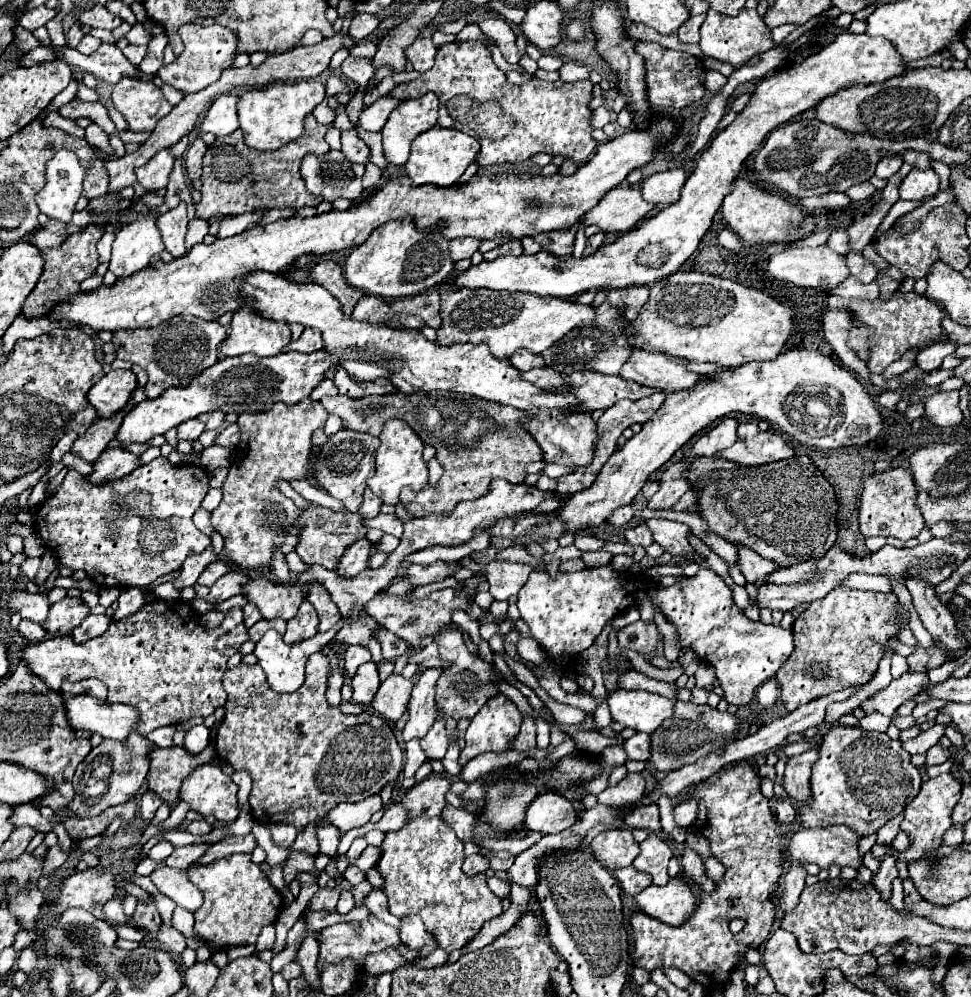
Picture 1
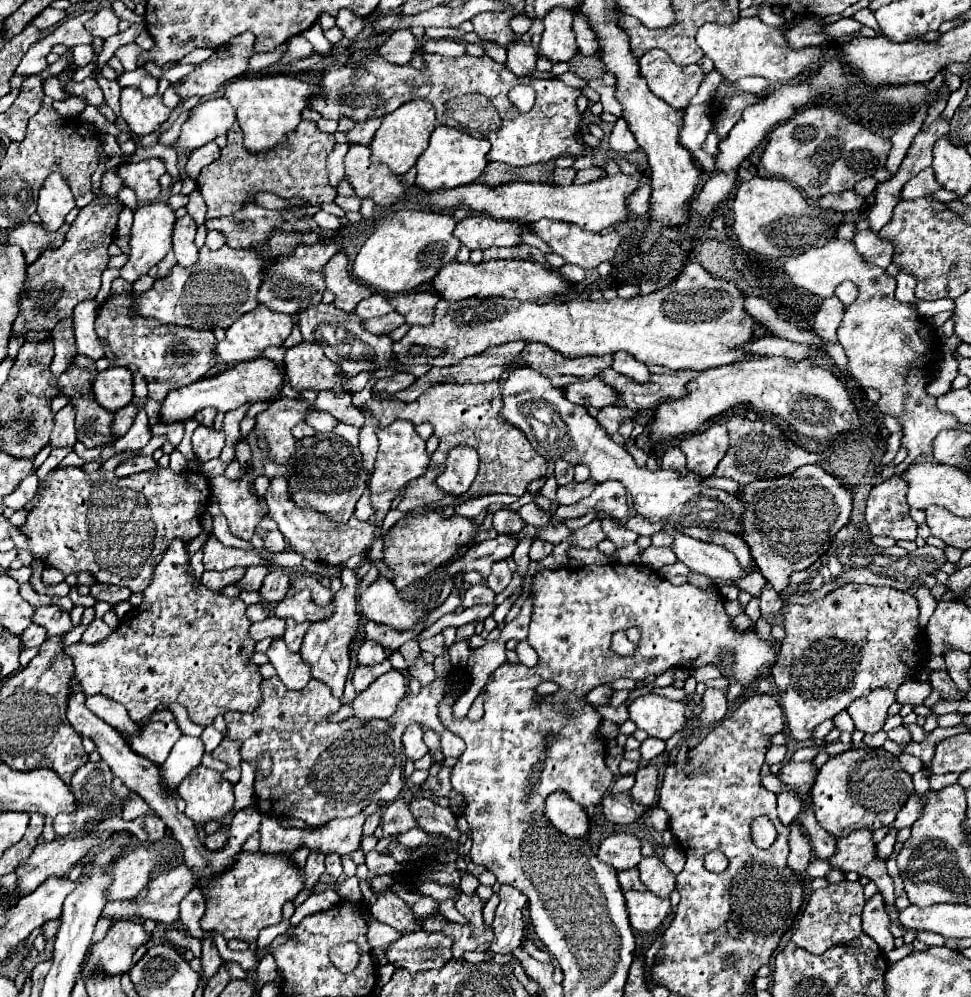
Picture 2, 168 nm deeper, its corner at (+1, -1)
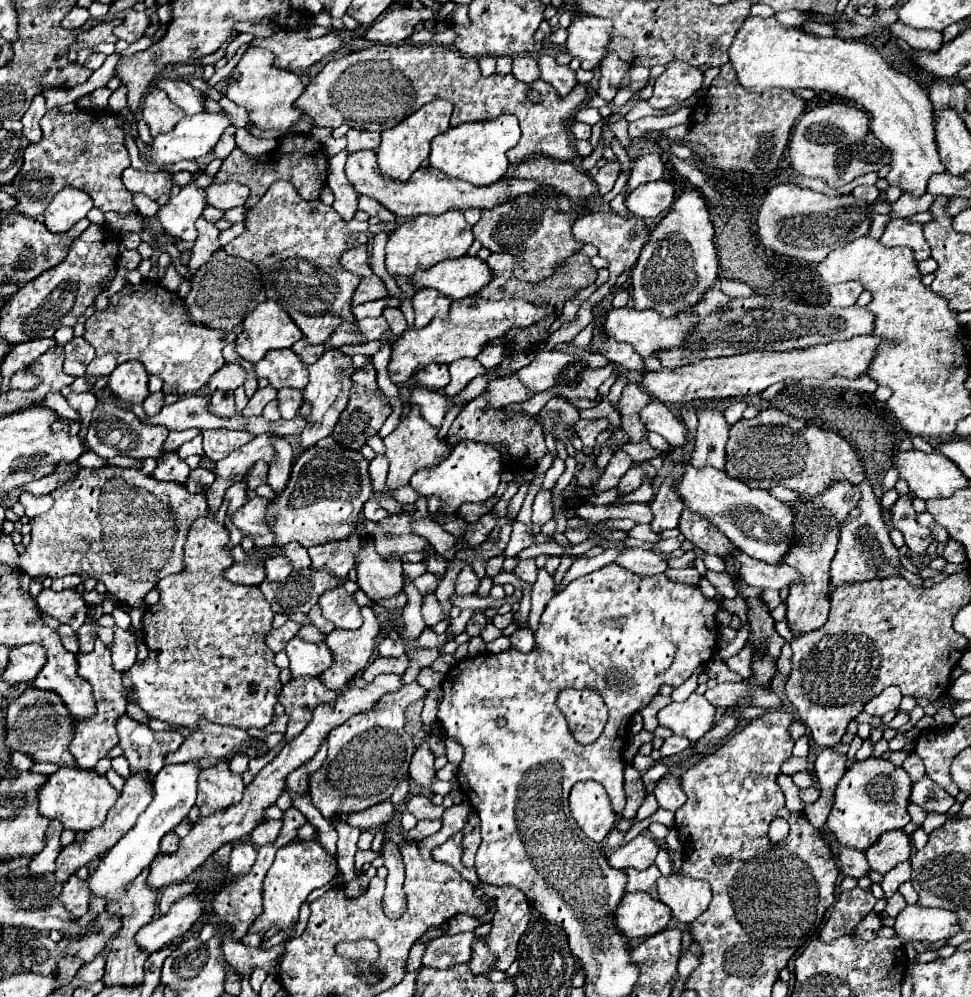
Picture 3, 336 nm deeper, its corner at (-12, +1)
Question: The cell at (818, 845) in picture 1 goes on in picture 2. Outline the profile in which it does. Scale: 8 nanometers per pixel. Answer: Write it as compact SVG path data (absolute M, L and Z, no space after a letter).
M854 830L848 838L838 838L838 848L836 854L830 858L830 864L842 872L856 872L860 876L868 876L876 886L878 892L884 896L886 904L894 904L894 882L886 872L886 860L876 856L876 844L872 840L872 832L870 830Z

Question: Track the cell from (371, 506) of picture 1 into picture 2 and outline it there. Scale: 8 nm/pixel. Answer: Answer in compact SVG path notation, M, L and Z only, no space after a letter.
M364 492L364 494L360 496L360 500L356 502L356 512L354 512L354 516L356 516L358 520L370 520L372 514L374 514L374 510L372 510L372 506L370 506L370 494Z

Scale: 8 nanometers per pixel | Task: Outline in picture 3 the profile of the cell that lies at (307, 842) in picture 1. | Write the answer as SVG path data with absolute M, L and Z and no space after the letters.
M267 820L263 824L259 824L251 834L251 842L255 846L265 846L265 844L273 844L279 836L279 830L281 830L281 820Z

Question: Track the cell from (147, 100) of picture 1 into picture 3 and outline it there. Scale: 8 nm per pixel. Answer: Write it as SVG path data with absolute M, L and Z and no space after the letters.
M151 90L145 94L143 98L143 120L147 122L151 136L159 136L169 132L183 116L185 112L181 108L177 108L161 90Z

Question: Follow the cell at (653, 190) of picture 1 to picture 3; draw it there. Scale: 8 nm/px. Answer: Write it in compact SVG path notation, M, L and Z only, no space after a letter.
M657 180L637 186L637 190L625 198L625 206L633 216L655 218L669 210L674 198L674 185L665 180Z

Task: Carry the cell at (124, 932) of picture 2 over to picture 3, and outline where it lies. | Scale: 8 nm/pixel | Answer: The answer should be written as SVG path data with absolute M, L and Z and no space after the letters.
M197 894L179 898L165 916L159 916L139 928L139 932L135 934L135 944L149 954L161 950L163 946L169 946L181 934L185 934L193 926L193 922L197 922L203 912L201 900L203 898Z

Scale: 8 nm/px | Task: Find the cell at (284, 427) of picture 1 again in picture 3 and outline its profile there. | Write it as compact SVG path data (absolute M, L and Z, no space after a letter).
M255 496L247 500L235 514L233 514L233 524L241 530L245 536L263 536L271 528L265 524L265 510L267 510L269 500Z

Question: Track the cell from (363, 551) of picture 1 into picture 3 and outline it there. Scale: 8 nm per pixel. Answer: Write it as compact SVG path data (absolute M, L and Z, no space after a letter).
M371 606L361 608L361 618L363 618L361 628L357 630L335 628L325 638L325 644L333 654L333 664L319 678L327 688L341 690L357 676L357 672L361 672L367 666L373 654L375 638L379 634L379 622Z

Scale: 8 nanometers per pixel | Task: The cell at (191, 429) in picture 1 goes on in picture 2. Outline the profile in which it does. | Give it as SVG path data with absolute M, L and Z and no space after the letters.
M198 426L192 434L192 450L196 452L201 463L208 462L212 458L218 458L224 448L224 432Z

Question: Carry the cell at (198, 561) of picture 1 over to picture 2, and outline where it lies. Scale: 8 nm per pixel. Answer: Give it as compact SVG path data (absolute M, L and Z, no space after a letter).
M210 536L208 542L202 546L204 550L204 568L206 570L228 570L234 566L274 566L270 558L262 554L260 548L252 550L238 550L238 548L226 548L216 536Z

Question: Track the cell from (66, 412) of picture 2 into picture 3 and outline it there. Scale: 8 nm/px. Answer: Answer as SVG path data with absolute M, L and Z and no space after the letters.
M71 392L67 396L67 402L81 416L81 426L87 426L91 422L91 412L93 412L95 402L97 402L95 394L91 394L91 392L83 392L83 394Z

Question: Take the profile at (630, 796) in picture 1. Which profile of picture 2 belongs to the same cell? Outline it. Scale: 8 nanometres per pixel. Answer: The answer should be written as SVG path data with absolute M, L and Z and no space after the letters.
M642 766L636 772L636 784L630 790L630 796L638 800L642 806L650 808L654 806L656 790L658 790L658 770L654 766Z

